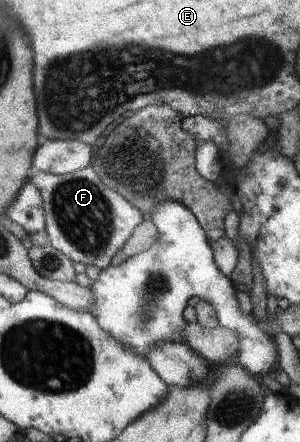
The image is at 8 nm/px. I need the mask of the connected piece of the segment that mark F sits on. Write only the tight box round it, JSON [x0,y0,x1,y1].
[30,166,148,270]

